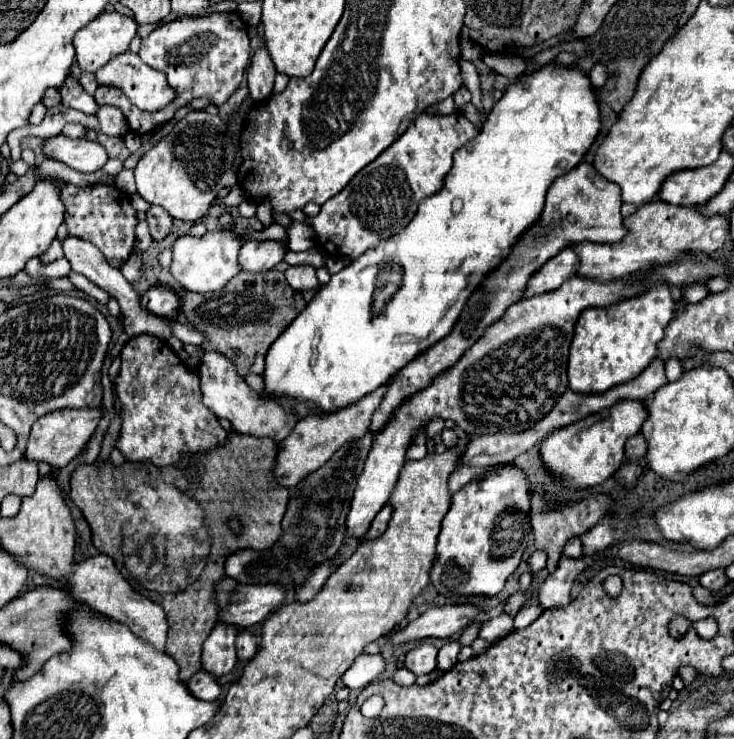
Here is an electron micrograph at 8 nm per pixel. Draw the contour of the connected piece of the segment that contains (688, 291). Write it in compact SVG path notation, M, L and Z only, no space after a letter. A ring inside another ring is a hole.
M701 283L683 287L683 299L685 299L687 303L697 303L697 301L701 301L701 299L707 297L707 295L709 295L709 289L707 289L705 285L701 285Z

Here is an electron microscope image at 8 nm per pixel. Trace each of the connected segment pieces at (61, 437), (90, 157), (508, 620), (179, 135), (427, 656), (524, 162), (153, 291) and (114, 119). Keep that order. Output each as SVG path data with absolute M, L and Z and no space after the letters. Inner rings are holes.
M85 407L85 409L77 409L77 411L61 409L61 411L49 413L49 415L43 415L31 427L31 435L29 435L25 457L35 459L35 461L47 461L51 467L61 469L75 455L81 453L81 449L85 447L85 443L93 435L93 431L97 429L99 421L101 421L101 411L97 407Z
M63 135L47 139L43 151L57 161L67 163L71 169L95 173L107 163L107 151L101 143L89 139L67 139Z
M501 613L495 619L489 619L483 623L483 627L479 629L479 637L483 637L489 643L495 643L497 639L509 635L513 631L513 615L509 613Z
M191 111L139 159L135 167L137 193L145 201L161 205L171 217L197 221L223 189L237 183L235 163L237 143L225 121L207 111Z
M421 643L407 653L405 667L411 669L415 675L431 673L437 667L437 653L439 653L439 649L435 645Z
M549 63L523 77L495 103L479 135L457 151L443 189L419 203L409 227L335 273L307 303L305 311L281 333L281 339L273 343L265 357L265 393L261 401L277 401L293 413L297 411L297 403L311 403L327 415L341 411L389 383L419 351L425 351L453 329L471 291L489 269L499 265L517 237L541 215L549 185L583 159L601 129L599 107L587 73L577 67ZM455 199L461 201L459 211L453 211ZM389 285L397 285L393 295Z
M151 287L143 297L141 297L141 307L157 317L171 317L177 307L179 299L173 291L163 289L163 287Z
M101 105L99 111L97 111L97 119L101 123L101 131L105 135L123 135L129 131L129 125L127 125L127 119L123 115L123 111L119 107L113 107L113 105Z

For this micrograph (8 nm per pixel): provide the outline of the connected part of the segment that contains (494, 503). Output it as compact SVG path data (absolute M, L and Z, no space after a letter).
M515 463L499 465L493 473L491 467L481 475L481 479L473 479L461 491L457 491L451 499L451 509L447 511L439 541L437 541L437 563L431 569L431 583L439 593L457 593L457 595L497 595L507 577L517 569L521 555L527 547L527 535L531 531L531 493L527 483L527 473Z

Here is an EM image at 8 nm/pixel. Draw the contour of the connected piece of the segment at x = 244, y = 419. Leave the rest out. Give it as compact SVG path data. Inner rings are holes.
M217 351L205 353L203 363L199 365L199 377L201 377L201 397L205 407L209 407L217 417L229 419L237 433L271 437L275 441L283 441L297 423L297 417L281 409L277 403L261 403L259 395L247 387L245 379L235 371L233 363Z

